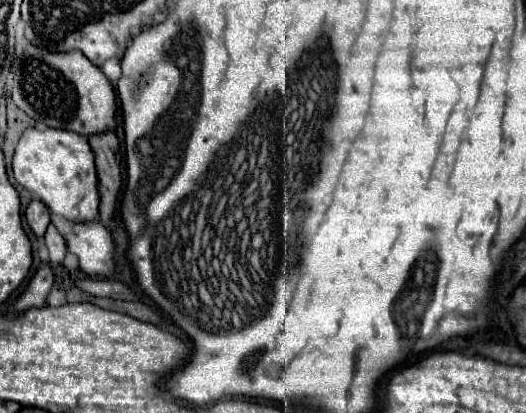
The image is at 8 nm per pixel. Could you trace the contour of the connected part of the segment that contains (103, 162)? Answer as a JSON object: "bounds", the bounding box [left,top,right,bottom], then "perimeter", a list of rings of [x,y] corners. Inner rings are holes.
{"bounds":[89,133,123,229],"perimeter":[[[103,133],[97,137],[89,137],[89,143],[97,155],[97,171],[99,171],[99,193],[101,193],[101,223],[111,229],[115,203],[119,191],[123,187],[123,153],[117,135]]]}

